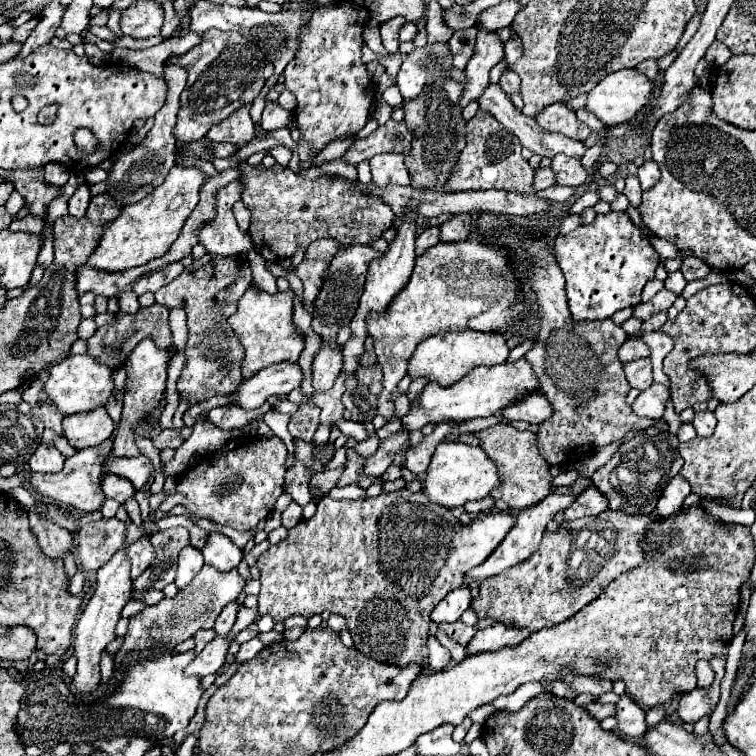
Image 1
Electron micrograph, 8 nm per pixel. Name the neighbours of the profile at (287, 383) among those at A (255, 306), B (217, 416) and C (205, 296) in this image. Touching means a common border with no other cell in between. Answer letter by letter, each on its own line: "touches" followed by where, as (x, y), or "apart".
A: touches (269, 366)
B: touches (246, 408)
C: touches (236, 386)

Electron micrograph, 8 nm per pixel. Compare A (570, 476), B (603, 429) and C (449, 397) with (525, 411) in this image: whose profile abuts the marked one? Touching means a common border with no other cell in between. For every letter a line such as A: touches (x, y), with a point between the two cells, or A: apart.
A: apart
B: touches (550, 405)
C: touches (518, 398)

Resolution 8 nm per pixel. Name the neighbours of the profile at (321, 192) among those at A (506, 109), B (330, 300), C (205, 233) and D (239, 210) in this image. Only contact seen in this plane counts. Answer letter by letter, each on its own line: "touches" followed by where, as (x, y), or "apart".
A: apart
B: touches (354, 244)
C: touches (243, 188)
D: touches (250, 213)

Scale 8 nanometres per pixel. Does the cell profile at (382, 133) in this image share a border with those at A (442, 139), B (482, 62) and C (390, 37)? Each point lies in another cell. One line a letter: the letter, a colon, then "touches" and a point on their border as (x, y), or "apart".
A: touches (412, 135)
B: apart
C: apart

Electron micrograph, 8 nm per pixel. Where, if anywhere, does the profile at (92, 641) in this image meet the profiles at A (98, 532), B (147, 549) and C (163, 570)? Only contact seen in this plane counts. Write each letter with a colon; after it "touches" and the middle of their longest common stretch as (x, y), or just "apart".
A: touches (109, 559)
B: touches (129, 562)
C: touches (131, 586)

